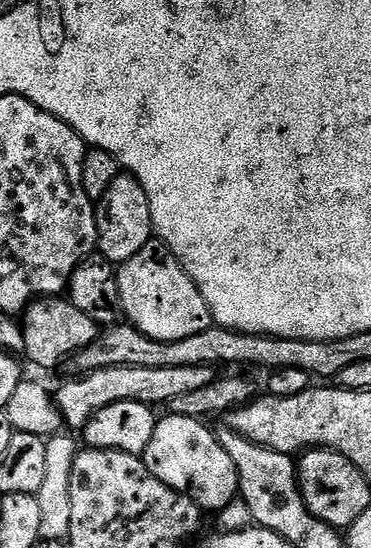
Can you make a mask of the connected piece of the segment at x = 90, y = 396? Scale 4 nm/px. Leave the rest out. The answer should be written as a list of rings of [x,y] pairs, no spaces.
[[[178,365],[172,369],[108,367],[103,371],[93,371],[90,375],[73,377],[70,383],[63,384],[55,391],[55,400],[64,426],[84,429],[87,421],[91,421],[91,417],[95,417],[95,413],[99,413],[101,409],[107,409],[107,405],[115,405],[119,401],[167,405],[175,401],[175,397],[184,397],[187,393],[196,393],[198,389],[211,385],[214,378],[214,368],[197,365]]]

